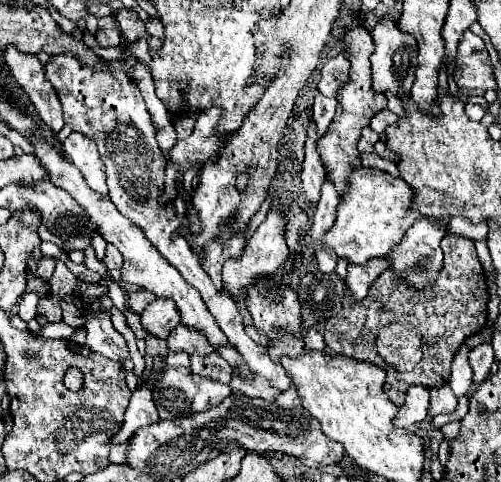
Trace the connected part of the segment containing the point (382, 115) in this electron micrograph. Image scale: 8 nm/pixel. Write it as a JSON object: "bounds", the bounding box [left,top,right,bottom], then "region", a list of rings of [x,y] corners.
{"bounds":[370,109,398,135],"region":[[[384,109],[384,111],[380,111],[374,119],[372,119],[372,123],[370,123],[370,127],[378,133],[378,135],[384,135],[384,131],[386,131],[386,127],[390,127],[390,125],[394,125],[398,121],[398,115],[394,115],[392,111],[388,111],[388,109]]]}

